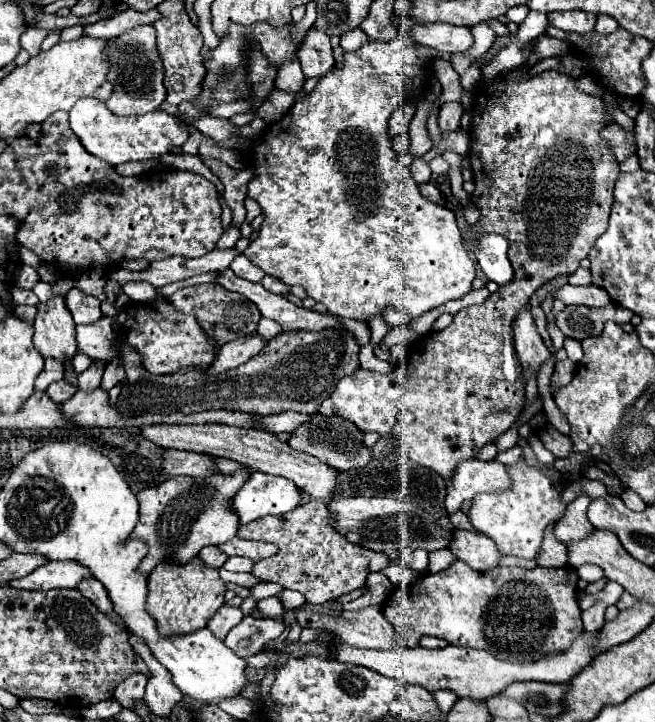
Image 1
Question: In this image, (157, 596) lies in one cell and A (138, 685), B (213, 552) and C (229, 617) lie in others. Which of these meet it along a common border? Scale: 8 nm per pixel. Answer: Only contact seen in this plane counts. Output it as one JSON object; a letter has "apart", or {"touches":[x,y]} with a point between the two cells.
{"A":"apart","B":{"touches":[206,563]},"C":{"touches":[213,614]}}

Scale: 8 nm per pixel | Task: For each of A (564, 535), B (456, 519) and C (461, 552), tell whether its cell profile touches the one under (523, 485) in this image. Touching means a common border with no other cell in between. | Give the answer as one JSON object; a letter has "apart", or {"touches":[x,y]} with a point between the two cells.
{"A":{"touches":[563,514]},"B":{"touches":[470,521]},"C":{"touches":[491,539]}}

